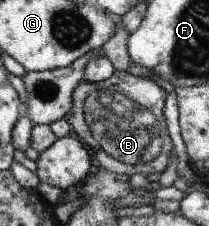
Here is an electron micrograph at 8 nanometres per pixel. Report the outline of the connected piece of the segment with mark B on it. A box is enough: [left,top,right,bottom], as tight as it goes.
[63,70,172,176]

